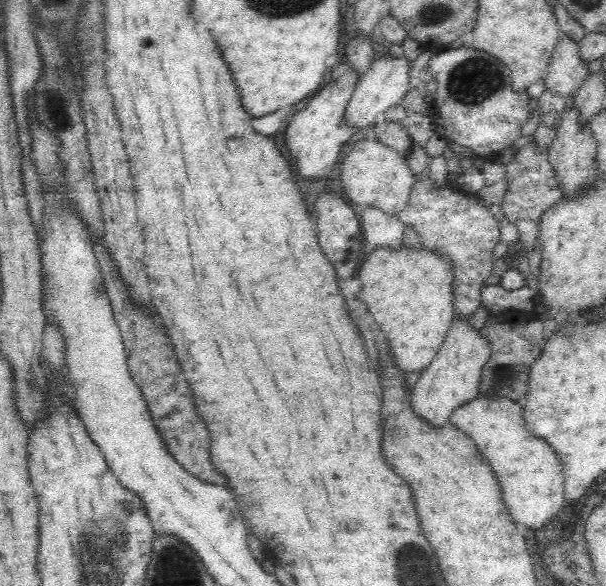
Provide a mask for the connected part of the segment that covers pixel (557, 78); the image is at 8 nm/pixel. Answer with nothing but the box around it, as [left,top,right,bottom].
[544,34,588,98]

